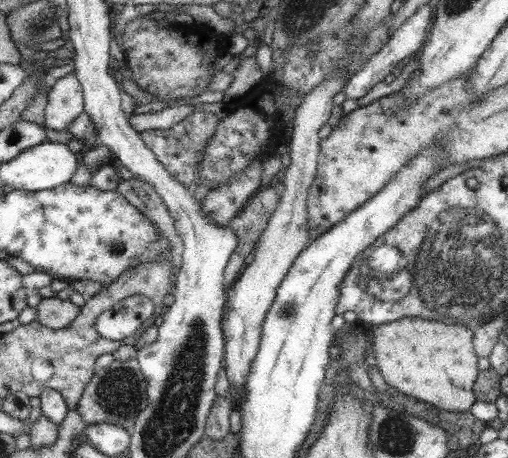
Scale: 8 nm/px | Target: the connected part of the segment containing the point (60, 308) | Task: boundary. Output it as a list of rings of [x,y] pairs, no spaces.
[[[49,297],[43,298],[35,307],[37,323],[41,323],[51,330],[68,327],[79,316],[81,307],[70,302],[69,299]]]

